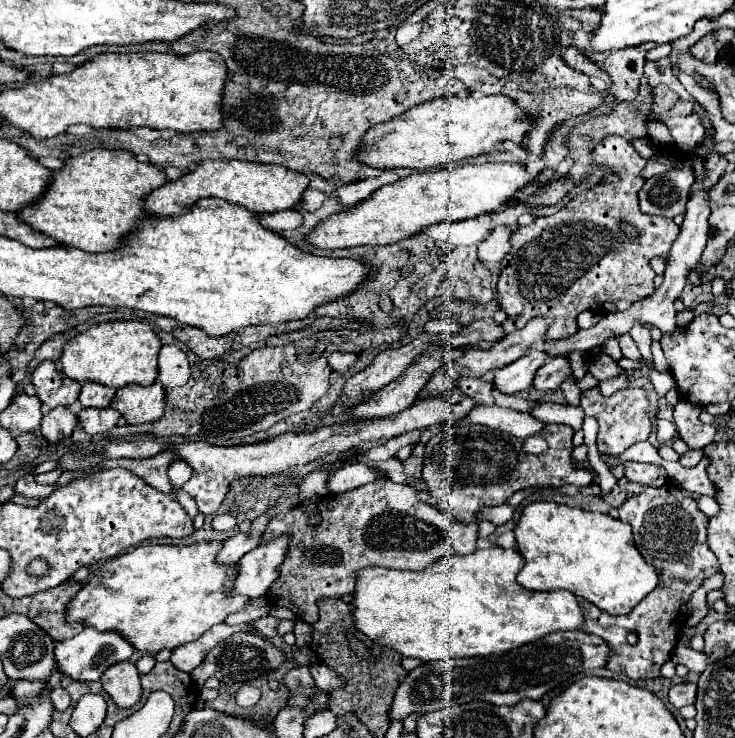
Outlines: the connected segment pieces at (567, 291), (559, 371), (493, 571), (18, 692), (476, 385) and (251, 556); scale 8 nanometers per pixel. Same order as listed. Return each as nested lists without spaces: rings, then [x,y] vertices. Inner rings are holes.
[[[606,136],[594,148],[592,158],[596,164],[610,164],[614,174],[602,184],[582,190],[560,212],[536,218],[528,226],[520,226],[510,238],[510,252],[502,260],[502,272],[496,286],[498,308],[514,320],[516,328],[524,328],[532,318],[550,318],[552,326],[548,328],[548,340],[568,338],[576,334],[576,316],[584,310],[598,314],[622,312],[630,308],[632,302],[650,296],[654,292],[656,278],[656,272],[650,268],[650,260],[654,256],[668,258],[668,250],[680,234],[680,228],[672,220],[640,212],[638,192],[644,186],[640,170],[646,166],[646,160],[636,154],[634,146],[628,140],[620,136]],[[622,222],[632,224],[638,232],[638,238],[628,238],[628,234],[622,232]]]
[[[560,356],[560,358],[552,358],[548,360],[548,364],[540,366],[536,372],[536,378],[532,382],[532,388],[536,390],[556,390],[562,380],[572,378],[572,368],[568,358]]]
[[[498,546],[474,550],[464,556],[442,556],[438,562],[416,572],[368,566],[356,572],[356,590],[352,600],[356,630],[380,646],[392,648],[402,656],[418,658],[422,662],[500,654],[544,638],[550,632],[576,630],[584,622],[582,606],[576,602],[576,596],[566,590],[532,592],[522,588],[516,582],[516,574],[522,566],[524,558],[518,550],[504,550]]]
[[[18,680],[15,683],[12,696],[16,700],[26,699],[37,695],[44,686],[46,686],[46,683],[42,681],[30,682],[28,680]]]
[[[464,378],[460,384],[452,384],[454,388],[462,390],[462,394],[470,396],[476,404],[492,404],[492,382],[484,378]]]
[[[280,536],[268,544],[256,546],[238,564],[238,576],[232,584],[232,594],[242,594],[246,598],[260,598],[278,578],[278,566],[288,550],[288,536]]]

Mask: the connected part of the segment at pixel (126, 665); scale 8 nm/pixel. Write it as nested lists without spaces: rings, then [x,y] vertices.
[[[118,662],[110,666],[102,678],[100,678],[104,690],[108,696],[114,700],[116,706],[120,708],[132,708],[140,696],[142,696],[142,686],[140,686],[140,674],[132,662]]]

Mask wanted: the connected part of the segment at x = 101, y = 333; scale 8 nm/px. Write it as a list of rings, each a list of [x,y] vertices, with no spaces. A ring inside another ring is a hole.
[[[108,322],[88,328],[86,332],[78,334],[64,346],[64,354],[60,358],[62,372],[84,382],[100,382],[104,386],[120,388],[128,384],[148,386],[156,382],[158,376],[158,352],[162,348],[160,338],[156,332],[144,322]]]

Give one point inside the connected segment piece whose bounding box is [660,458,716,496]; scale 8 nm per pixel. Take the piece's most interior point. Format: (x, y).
(694, 479)

